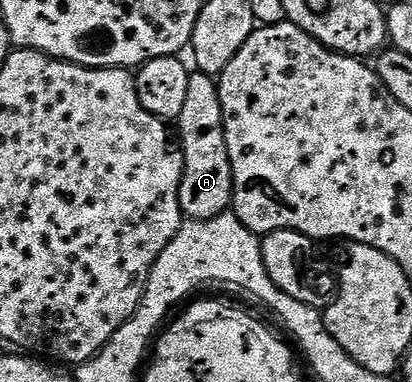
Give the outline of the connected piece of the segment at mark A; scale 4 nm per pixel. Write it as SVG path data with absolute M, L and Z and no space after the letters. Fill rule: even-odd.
M191 72L184 111L176 122L184 155L184 171L180 183L180 207L183 218L207 221L227 212L234 200L232 163L228 159L228 143L224 139L224 115L220 111L218 83L207 73Z

